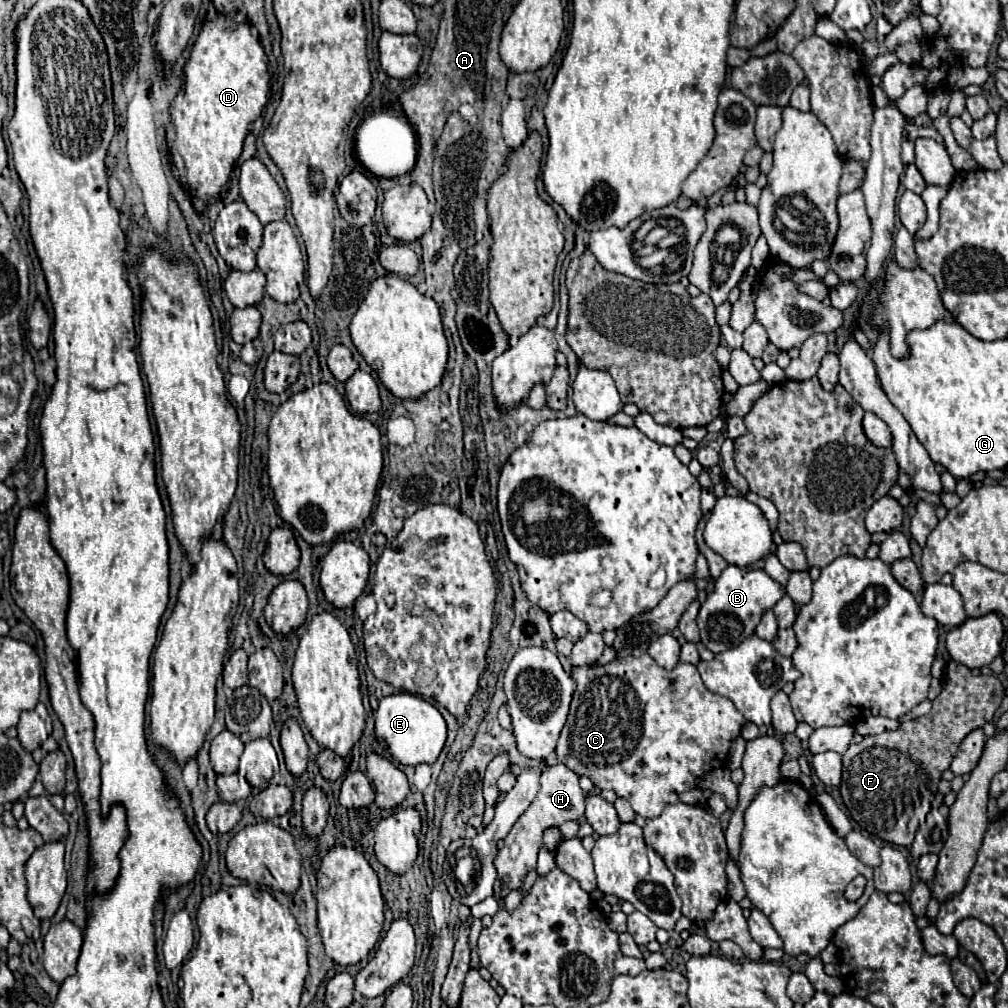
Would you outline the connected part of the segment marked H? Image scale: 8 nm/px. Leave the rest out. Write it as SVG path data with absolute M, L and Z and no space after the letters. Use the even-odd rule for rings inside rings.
M558 763L558 765L552 765L552 767L546 767L542 771L540 785L542 787L540 787L536 799L522 813L522 817L514 823L510 833L504 837L504 847L496 855L494 865L496 865L498 877L496 877L496 883L494 883L494 899L504 899L510 891L522 887L526 873L536 867L536 857L538 857L536 853L542 845L542 833L548 827L562 825L564 821L580 819L584 815L586 795L578 785L578 775L574 771L570 771L566 765Z

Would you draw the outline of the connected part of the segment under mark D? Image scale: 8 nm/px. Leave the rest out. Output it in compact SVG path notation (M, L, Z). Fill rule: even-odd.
M228 15L206 21L184 65L184 95L170 105L176 141L170 149L178 179L200 199L220 197L230 171L242 153L248 123L260 117L270 89L268 57L248 23L236 23Z

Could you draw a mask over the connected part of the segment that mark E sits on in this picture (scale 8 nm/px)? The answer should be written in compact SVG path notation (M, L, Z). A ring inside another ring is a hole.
M398 693L380 699L378 711L374 711L376 719L376 739L384 739L388 751L402 765L420 765L434 763L446 743L446 723L440 711L412 693Z

